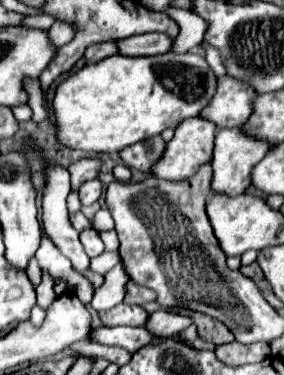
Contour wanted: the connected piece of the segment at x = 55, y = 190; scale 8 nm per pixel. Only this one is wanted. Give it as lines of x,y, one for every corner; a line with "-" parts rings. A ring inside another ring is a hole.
54,166
54,168
48,168
44,172
44,180
46,180
46,186
44,186
44,196
42,196
42,222
44,222
44,230
46,234
54,240
54,244
60,248
60,252
72,262
72,266
82,272
86,278
90,278
94,282
94,286
98,288
100,282
104,280
100,274
92,274
88,272
88,264
90,264
90,258
88,254
84,252
80,240
78,240
78,232
70,226
68,222
68,210
66,210
66,196
70,192
70,174
66,168
62,166

